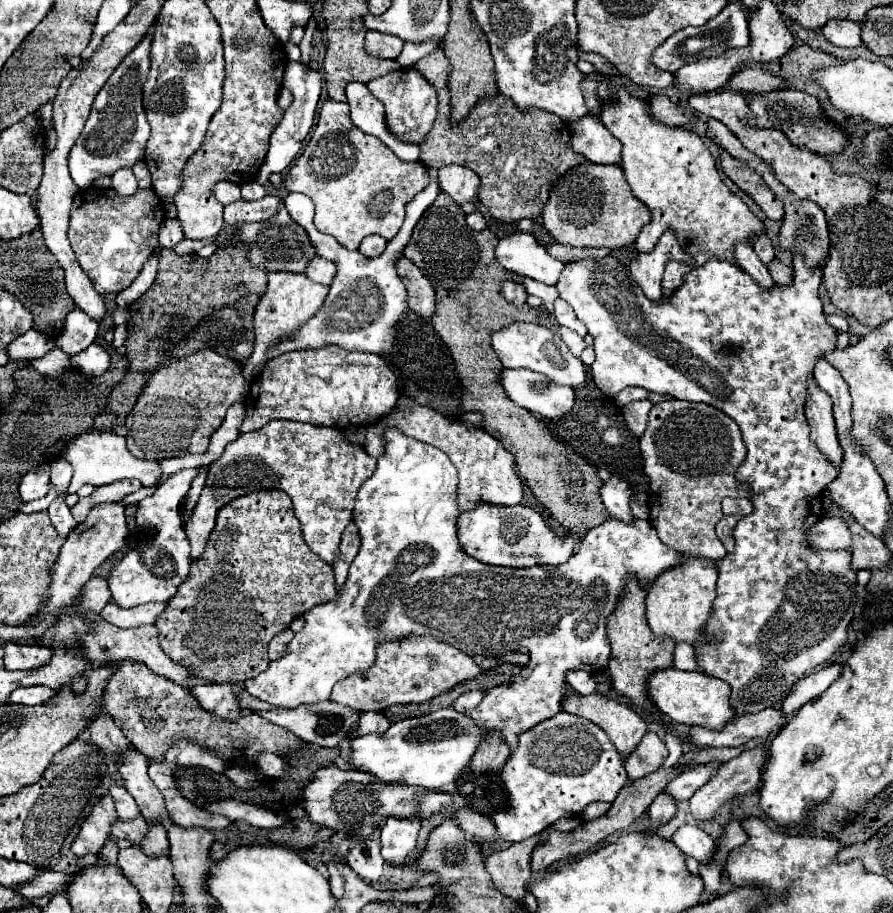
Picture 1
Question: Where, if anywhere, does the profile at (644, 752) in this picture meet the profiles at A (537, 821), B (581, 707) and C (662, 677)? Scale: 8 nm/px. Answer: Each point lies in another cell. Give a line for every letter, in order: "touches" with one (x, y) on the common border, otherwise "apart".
A: touches (625, 769)
B: touches (637, 745)
C: apart

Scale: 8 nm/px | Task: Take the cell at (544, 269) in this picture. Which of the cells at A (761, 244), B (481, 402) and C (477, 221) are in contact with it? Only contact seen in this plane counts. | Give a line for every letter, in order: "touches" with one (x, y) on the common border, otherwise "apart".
A: apart
B: touches (501, 263)
C: apart

